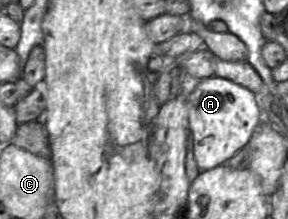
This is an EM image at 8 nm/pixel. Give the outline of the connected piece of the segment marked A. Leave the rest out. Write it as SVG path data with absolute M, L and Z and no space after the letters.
M212 76L199 82L187 98L193 152L201 171L223 165L247 146L263 113L254 93L227 79Z

